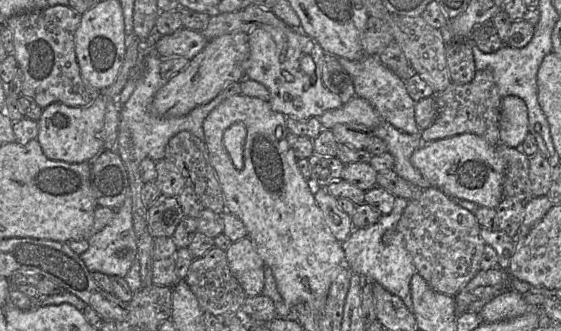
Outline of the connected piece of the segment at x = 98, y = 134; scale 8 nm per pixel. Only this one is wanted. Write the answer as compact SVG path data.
M131 33L126 35L126 51L123 64L114 83L100 90L100 95L89 105L70 107L61 102L55 102L43 109L38 120L37 141L48 159L64 161L67 163L82 163L93 161L104 148L104 118L106 113L107 98L119 97L128 79L135 78L135 65L140 53L141 40Z

